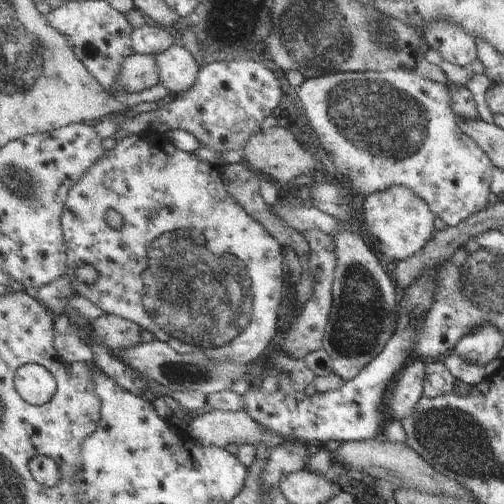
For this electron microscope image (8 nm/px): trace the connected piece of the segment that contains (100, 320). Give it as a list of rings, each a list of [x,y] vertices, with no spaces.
[[[103,314],[93,319],[93,330],[99,334],[103,343],[113,352],[125,352],[125,348],[133,348],[137,344],[145,344],[139,333],[139,324],[123,317]]]

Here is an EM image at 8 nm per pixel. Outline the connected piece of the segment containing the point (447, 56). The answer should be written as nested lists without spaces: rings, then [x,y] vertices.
[[[435,20],[425,32],[427,44],[431,49],[437,50],[444,61],[468,69],[470,64],[479,60],[475,38],[455,22]]]

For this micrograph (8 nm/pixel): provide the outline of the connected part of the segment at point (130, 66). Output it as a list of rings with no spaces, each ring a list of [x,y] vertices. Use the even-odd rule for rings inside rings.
[[[137,53],[123,62],[123,70],[117,86],[119,88],[123,86],[125,92],[135,93],[160,86],[160,83],[159,66],[155,56]]]

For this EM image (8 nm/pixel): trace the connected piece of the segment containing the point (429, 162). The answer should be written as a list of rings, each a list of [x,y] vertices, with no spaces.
[[[401,68],[306,79],[295,91],[327,150],[327,163],[349,178],[357,195],[366,198],[393,186],[407,186],[449,227],[456,227],[489,206],[496,165],[477,141],[460,129],[452,107],[451,88],[446,82],[429,80],[414,70]]]

